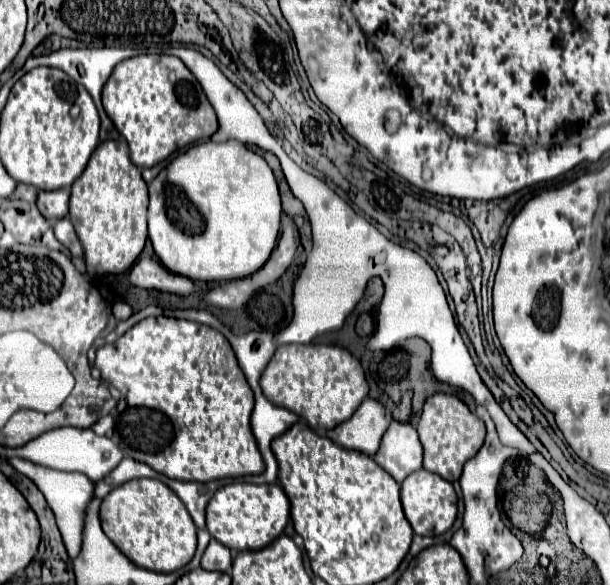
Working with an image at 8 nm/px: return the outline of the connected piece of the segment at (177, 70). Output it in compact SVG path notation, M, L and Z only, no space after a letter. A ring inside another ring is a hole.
M136 55L126 61L120 61L118 69L114 69L114 77L110 77L110 81L106 81L106 89L102 89L104 111L108 113L108 117L120 131L120 135L128 141L130 157L136 167L154 167L156 163L170 157L174 151L178 151L186 145L192 145L196 141L208 139L218 129L216 113L210 107L200 83L194 79L194 75L190 71L186 71L186 73L182 73L182 71L184 71L182 63L172 55ZM178 85L180 85L180 123L176 123L176 119L178 119L178 115L176 115Z

